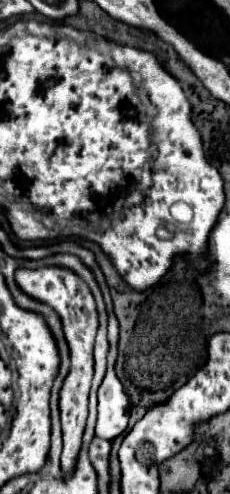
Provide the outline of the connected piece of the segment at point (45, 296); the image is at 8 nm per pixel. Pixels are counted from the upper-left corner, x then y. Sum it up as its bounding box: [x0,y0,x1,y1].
[16,266,98,474]

